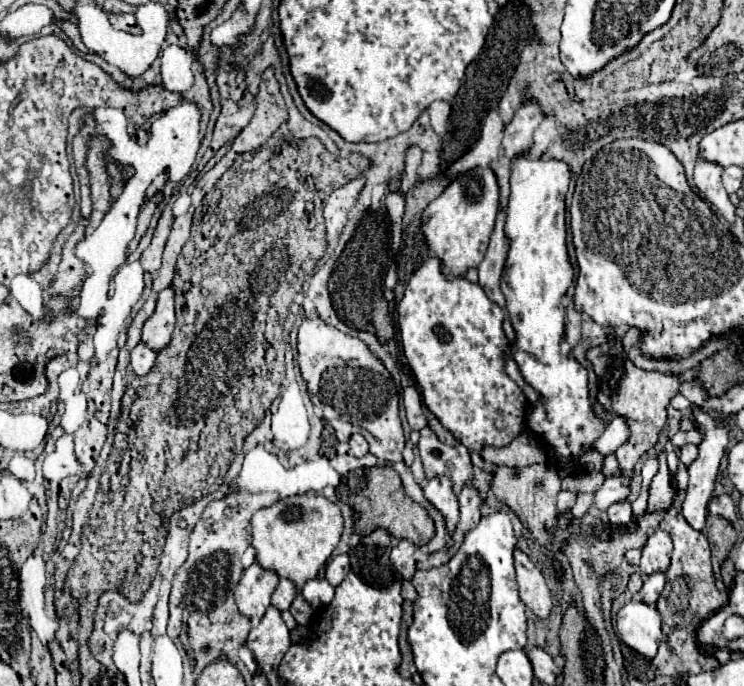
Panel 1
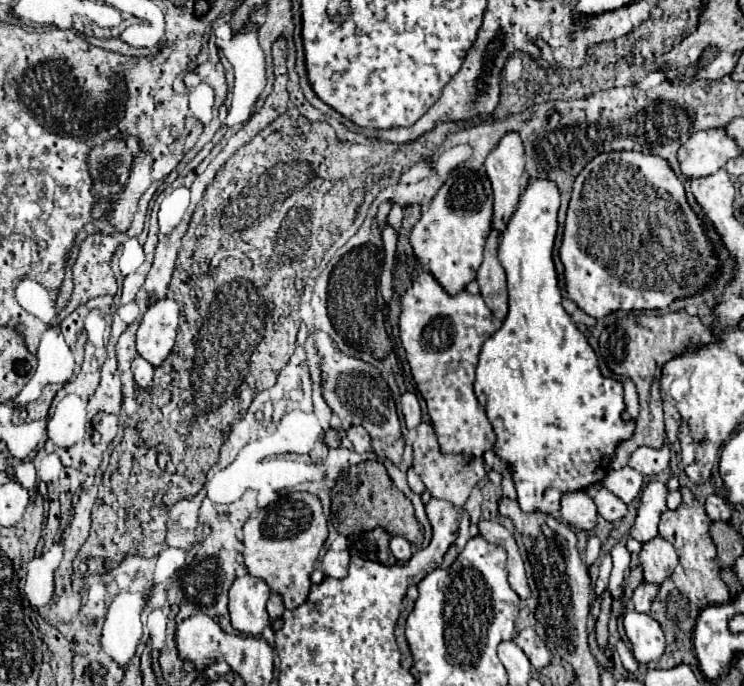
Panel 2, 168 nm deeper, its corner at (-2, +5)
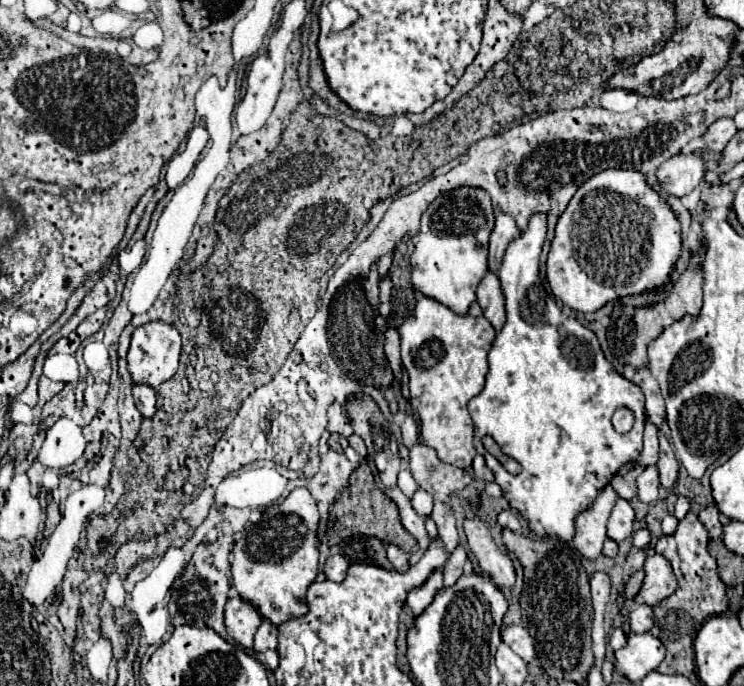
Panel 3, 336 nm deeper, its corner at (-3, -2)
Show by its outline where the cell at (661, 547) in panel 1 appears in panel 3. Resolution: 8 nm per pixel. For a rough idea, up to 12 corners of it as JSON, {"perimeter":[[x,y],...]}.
{"perimeter":[[657,553],[645,561],[635,601],[655,607],[675,591],[675,575]]}

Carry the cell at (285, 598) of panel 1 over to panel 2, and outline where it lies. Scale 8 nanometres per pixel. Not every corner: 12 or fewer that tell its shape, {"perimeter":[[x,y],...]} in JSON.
{"perimeter":[[272,594],[268,600],[270,620],[276,620],[284,612],[280,594]]}

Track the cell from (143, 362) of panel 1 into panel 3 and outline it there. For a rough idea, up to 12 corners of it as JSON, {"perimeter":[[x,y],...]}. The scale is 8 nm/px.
{"perimeter":[[135,385],[135,407],[145,419],[155,413],[155,389]]}

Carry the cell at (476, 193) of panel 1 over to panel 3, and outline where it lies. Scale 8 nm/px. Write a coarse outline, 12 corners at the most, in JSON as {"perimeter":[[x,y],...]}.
{"perimeter":[[459,187],[421,217],[415,291],[467,315],[495,215]]}

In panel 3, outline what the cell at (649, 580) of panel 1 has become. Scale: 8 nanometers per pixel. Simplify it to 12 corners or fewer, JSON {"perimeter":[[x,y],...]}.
{"perimeter":[[635,605],[629,613],[633,633],[653,627],[653,609]]}

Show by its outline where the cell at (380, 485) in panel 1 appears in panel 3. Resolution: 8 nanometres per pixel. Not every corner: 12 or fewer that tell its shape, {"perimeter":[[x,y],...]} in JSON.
{"perimeter":[[369,465],[349,477],[333,511],[339,539],[377,537],[405,553],[415,539]]}

